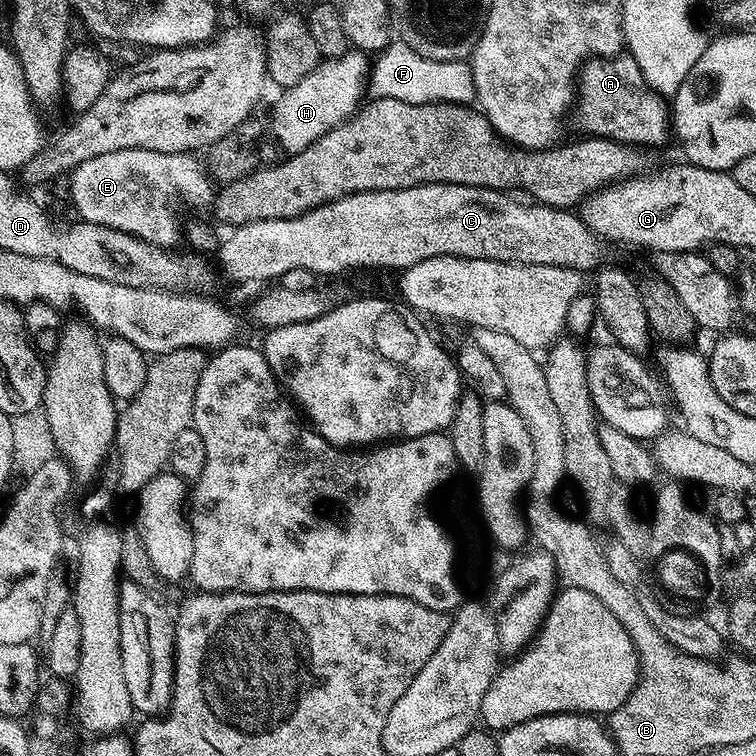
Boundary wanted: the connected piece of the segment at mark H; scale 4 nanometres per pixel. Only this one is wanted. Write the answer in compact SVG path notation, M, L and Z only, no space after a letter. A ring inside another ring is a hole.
M349 50L340 56L321 59L316 68L302 78L302 82L283 89L279 93L280 101L272 108L272 128L270 124L270 132L276 135L281 153L306 150L306 146L322 138L322 134L352 119L365 99L369 71L369 57L359 50Z

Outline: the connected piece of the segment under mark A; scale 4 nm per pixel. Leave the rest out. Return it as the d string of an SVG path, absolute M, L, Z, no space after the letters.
M627 54L611 58L597 58L587 61L578 73L578 99L574 104L576 124L585 137L603 136L605 140L614 140L618 144L630 144L637 148L652 150L655 144L670 136L670 108L665 97L649 89L638 62Z

